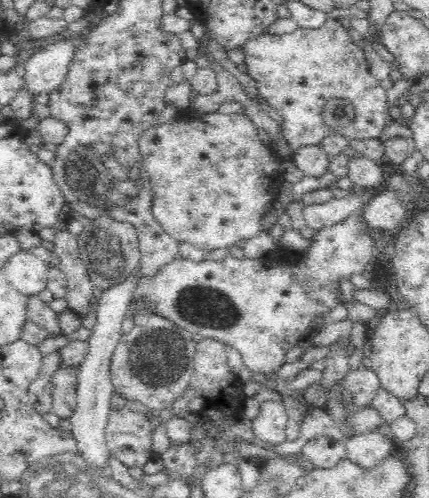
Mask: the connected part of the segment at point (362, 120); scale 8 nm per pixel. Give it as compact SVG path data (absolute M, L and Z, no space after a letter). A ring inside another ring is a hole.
M327 16L316 28L299 27L291 33L283 35L261 33L252 40L242 44L242 64L247 67L255 81L258 91L267 103L267 107L276 109L283 117L282 129L289 141L291 151L303 144L317 144L325 136L343 135L347 139L379 138L385 115L386 91L379 85L380 81L371 74L363 51L337 20ZM331 99L345 99L351 104L354 116L344 124L330 124L324 116L324 107Z

